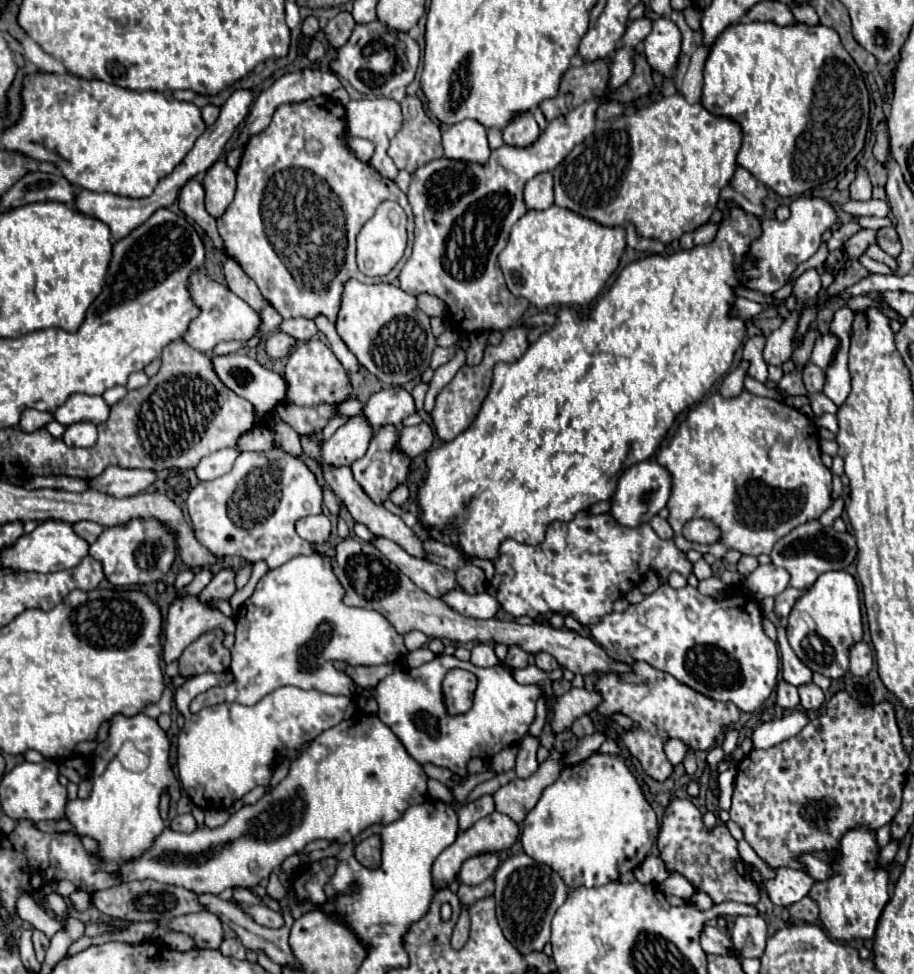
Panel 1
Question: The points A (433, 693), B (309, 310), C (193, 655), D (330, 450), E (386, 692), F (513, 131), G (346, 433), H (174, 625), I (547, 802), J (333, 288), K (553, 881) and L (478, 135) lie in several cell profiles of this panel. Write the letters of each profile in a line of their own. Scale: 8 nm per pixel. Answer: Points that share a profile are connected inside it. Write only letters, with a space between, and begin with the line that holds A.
A E
B J
C
D G
F
H
I
K
L

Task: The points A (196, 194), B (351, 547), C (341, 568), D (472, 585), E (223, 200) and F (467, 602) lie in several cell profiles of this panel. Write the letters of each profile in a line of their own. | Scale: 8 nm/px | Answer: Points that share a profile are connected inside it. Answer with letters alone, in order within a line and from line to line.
A
B C
D
E
F

